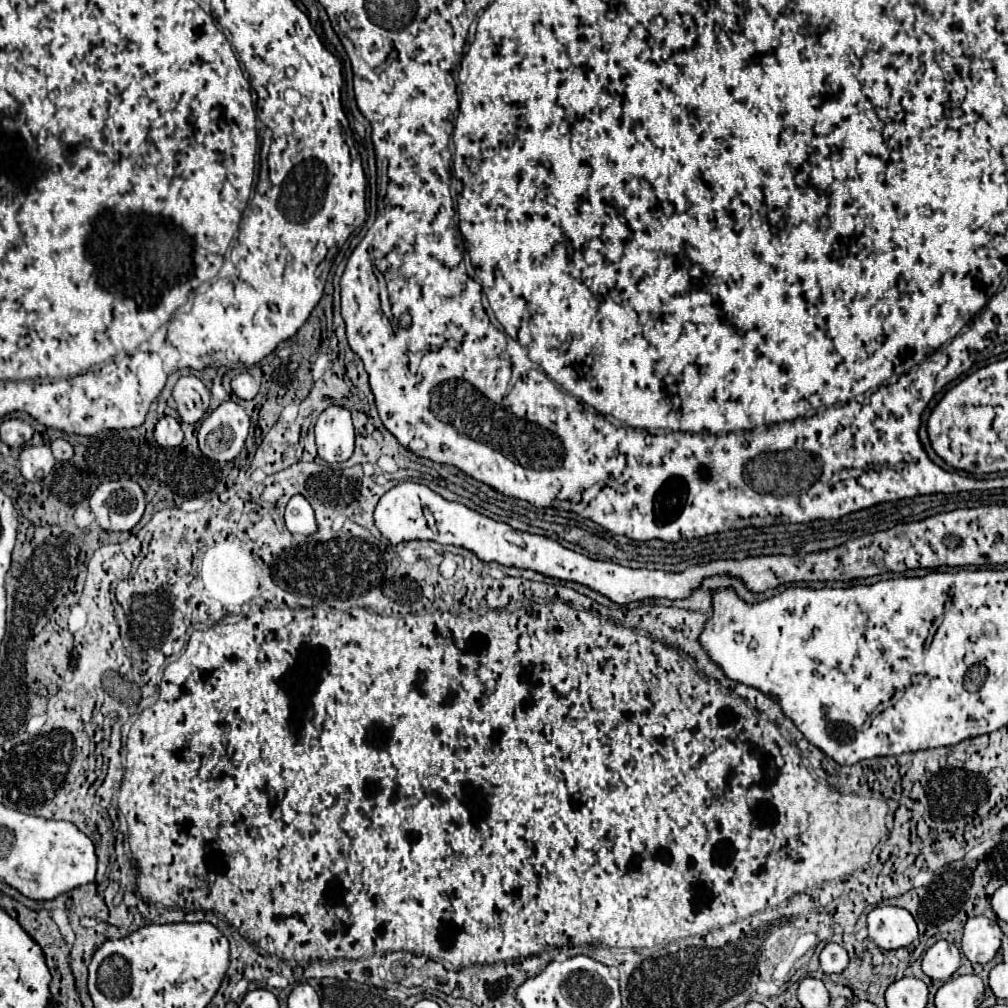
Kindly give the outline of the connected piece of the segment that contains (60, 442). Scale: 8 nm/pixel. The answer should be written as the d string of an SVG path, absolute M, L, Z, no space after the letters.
M55 439L55 441L51 443L51 449L53 449L55 459L59 459L59 461L67 461L67 459L73 457L73 447L71 447L71 443L65 441L65 439Z

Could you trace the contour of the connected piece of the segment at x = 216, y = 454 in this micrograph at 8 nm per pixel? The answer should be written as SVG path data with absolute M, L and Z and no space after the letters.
M225 401L199 427L199 449L213 461L231 461L239 455L249 433L249 415L239 403Z

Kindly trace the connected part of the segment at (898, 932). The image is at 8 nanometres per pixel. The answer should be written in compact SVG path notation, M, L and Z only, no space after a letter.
M875 907L867 915L867 929L879 949L901 949L919 937L915 919L901 907Z

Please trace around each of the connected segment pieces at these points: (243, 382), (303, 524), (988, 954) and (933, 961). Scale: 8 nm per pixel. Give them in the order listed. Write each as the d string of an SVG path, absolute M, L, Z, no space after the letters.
M239 373L231 381L231 389L239 399L253 399L259 391L259 383L249 373Z
M295 495L289 499L285 507L285 525L291 535L313 535L317 531L313 507L305 497Z
M971 917L965 923L961 949L973 963L989 963L1001 947L1001 929L987 917Z
M937 941L923 955L923 973L931 979L947 981L959 969L959 949L947 941Z

